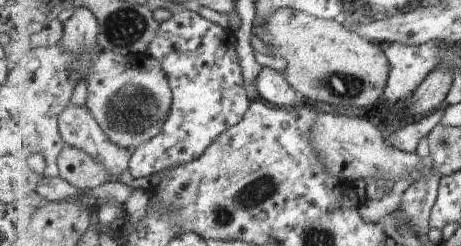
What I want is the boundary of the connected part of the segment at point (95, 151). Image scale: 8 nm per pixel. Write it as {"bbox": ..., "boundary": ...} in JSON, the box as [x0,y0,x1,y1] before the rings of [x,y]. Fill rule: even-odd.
{"bbox":[59,103,134,182],"boundary":[[[69,103],[69,106],[59,115],[59,126],[61,138],[67,145],[84,150],[89,156],[95,158],[95,162],[99,162],[104,168],[107,168],[108,182],[118,181],[119,174],[125,173],[125,170],[129,168],[134,150],[120,147],[116,143],[111,142],[107,134],[101,130],[101,126],[99,126],[87,105],[78,106]]]}

